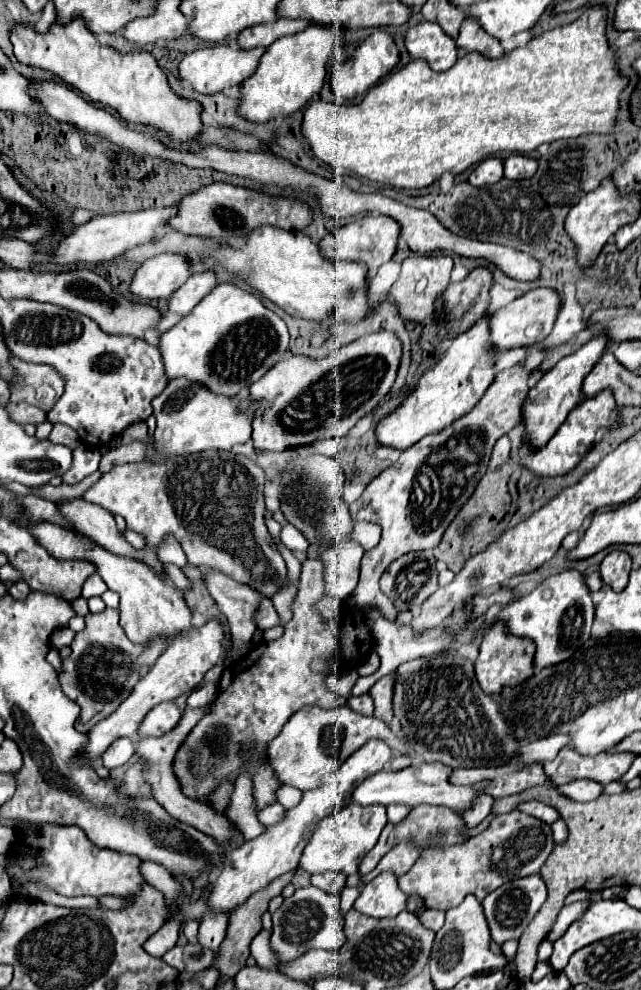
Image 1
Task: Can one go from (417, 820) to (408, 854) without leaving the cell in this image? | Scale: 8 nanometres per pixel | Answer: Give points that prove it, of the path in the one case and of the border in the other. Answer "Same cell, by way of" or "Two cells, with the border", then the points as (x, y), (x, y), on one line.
Two cells, with the border (361, 874), (366, 875), (372, 872), (382, 857), (390, 849), (398, 845), (398, 843), (410, 842), (418, 846), (420, 855)

